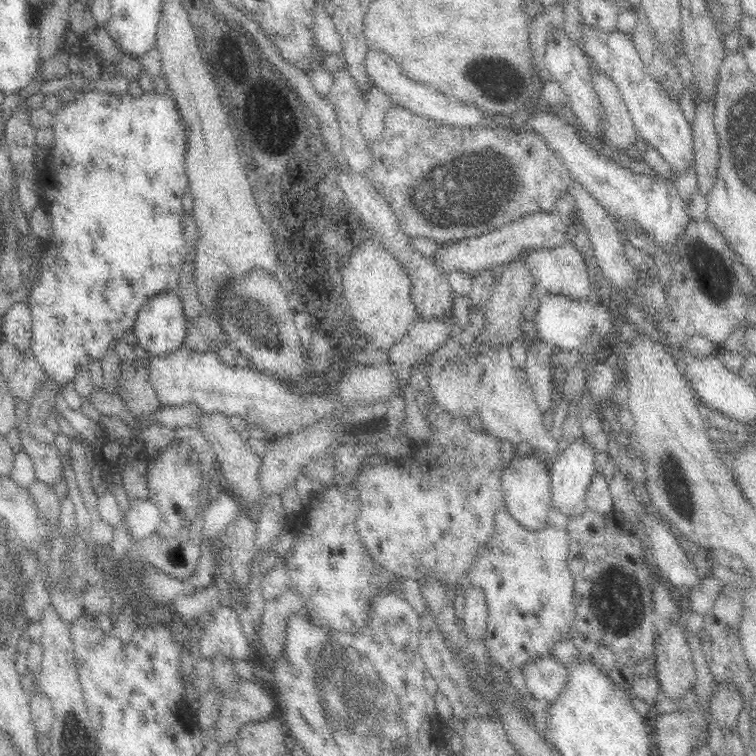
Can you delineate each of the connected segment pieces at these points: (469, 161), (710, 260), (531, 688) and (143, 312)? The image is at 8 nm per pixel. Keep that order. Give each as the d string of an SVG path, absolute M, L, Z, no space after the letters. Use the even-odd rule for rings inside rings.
M402 105L386 111L383 123L381 138L372 140L366 146L372 164L365 176L377 193L384 197L407 237L425 237L436 243L480 236L520 217L550 212L554 209L555 200L567 195L571 174L536 134L522 134L510 127L500 126L494 130L445 127L413 114Z
M707 218L698 221L688 221L686 222L686 228L684 232L680 232L680 236L676 236L676 240L672 240L672 248L666 250L666 256L670 258L670 266L672 268L672 278L669 284L662 284L662 289L664 289L664 299L666 299L666 308L664 308L664 314L662 316L655 316L655 312L652 312L654 316L654 322L656 322L655 328L662 332L666 339L662 340L665 344L668 352L680 351L680 349L688 342L689 338L696 336L697 334L703 334L706 338L709 338L716 346L723 345L728 338L728 334L742 322L746 320L746 299L744 299L743 292L738 289L738 294L734 294L734 290L737 289L739 285L736 274L734 273L734 262L732 261L732 256L726 248L725 238L722 233L712 224Z
M553 654L538 656L521 669L527 693L543 703L550 703L564 688L566 669Z
M178 291L156 293L144 300L132 331L149 354L168 354L182 345L186 320Z

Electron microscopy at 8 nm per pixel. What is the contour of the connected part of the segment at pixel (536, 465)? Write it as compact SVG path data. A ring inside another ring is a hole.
M519 455L512 459L501 475L501 489L506 511L520 527L529 531L544 528L552 520L551 476L549 467L542 463L542 459L532 455Z

